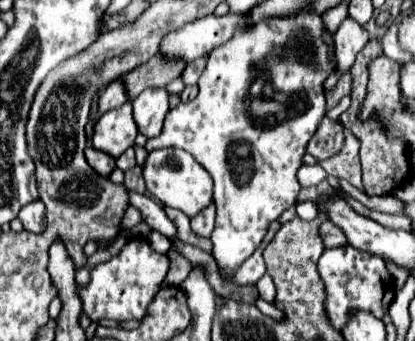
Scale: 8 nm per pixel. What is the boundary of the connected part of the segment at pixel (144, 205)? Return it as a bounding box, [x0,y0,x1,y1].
[130,191,176,241]

